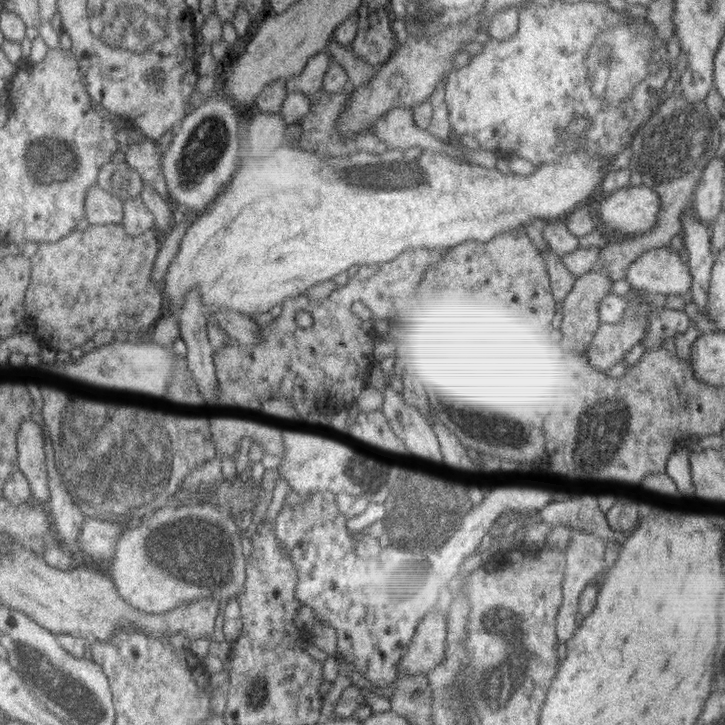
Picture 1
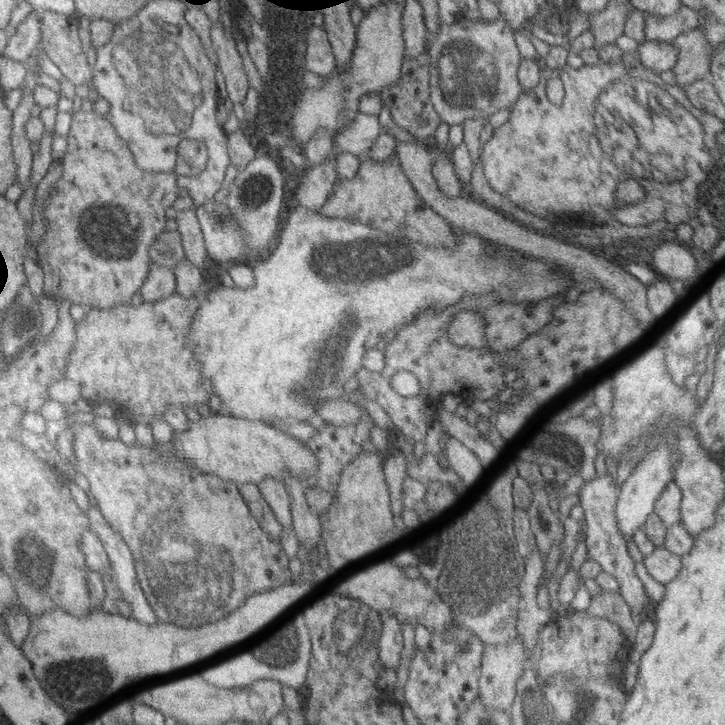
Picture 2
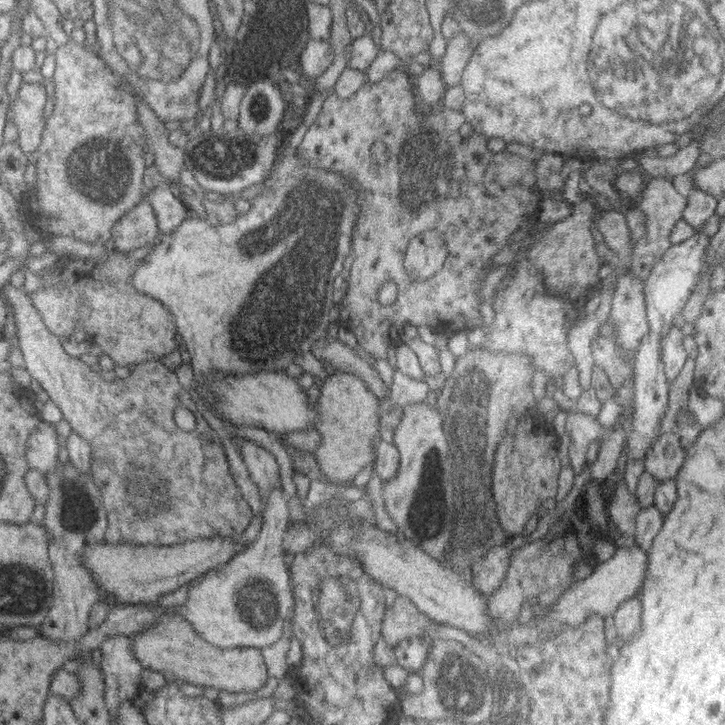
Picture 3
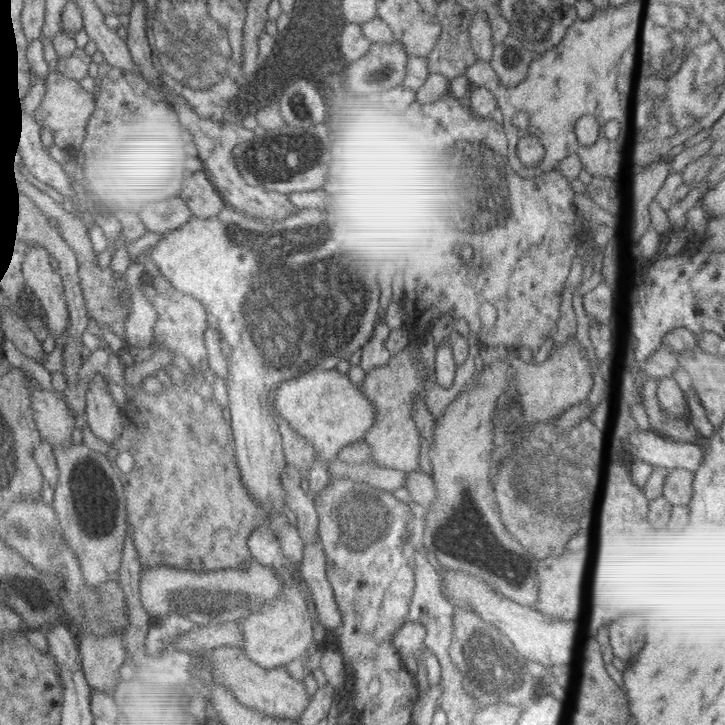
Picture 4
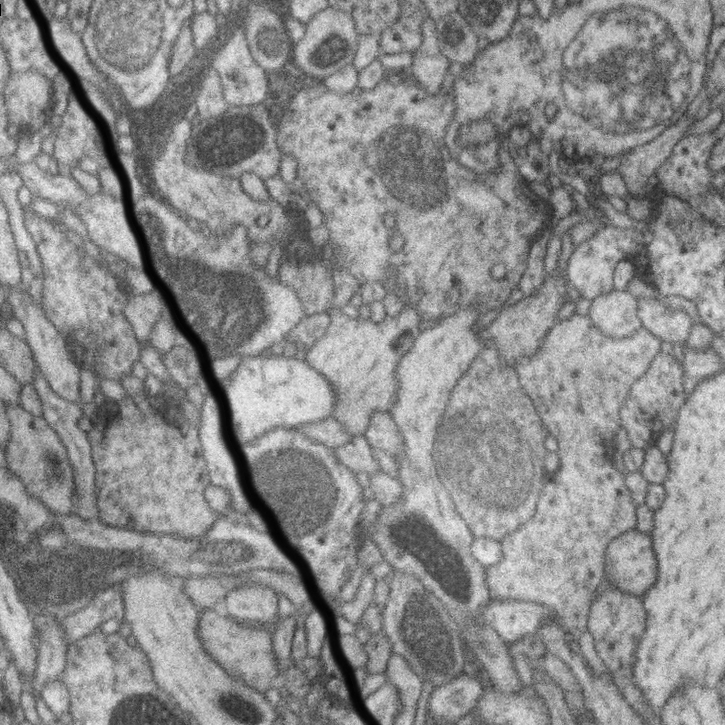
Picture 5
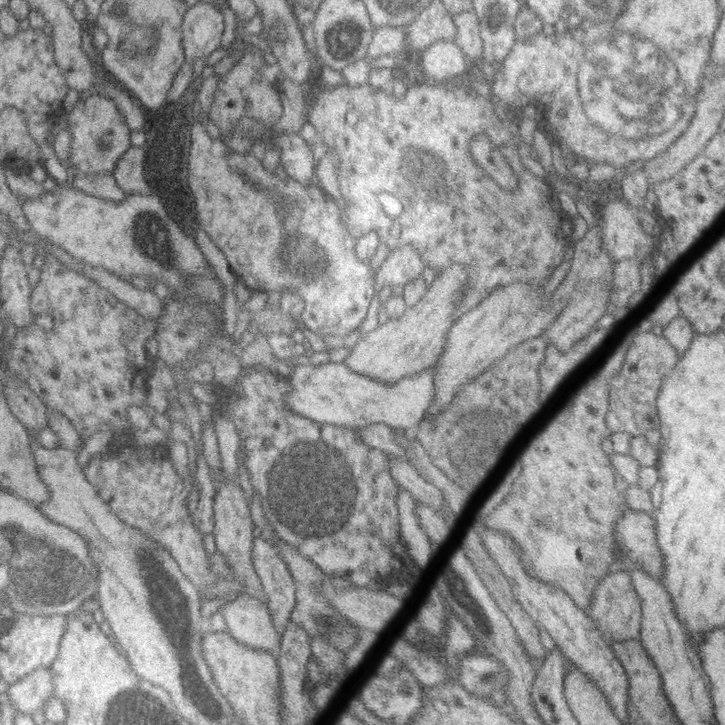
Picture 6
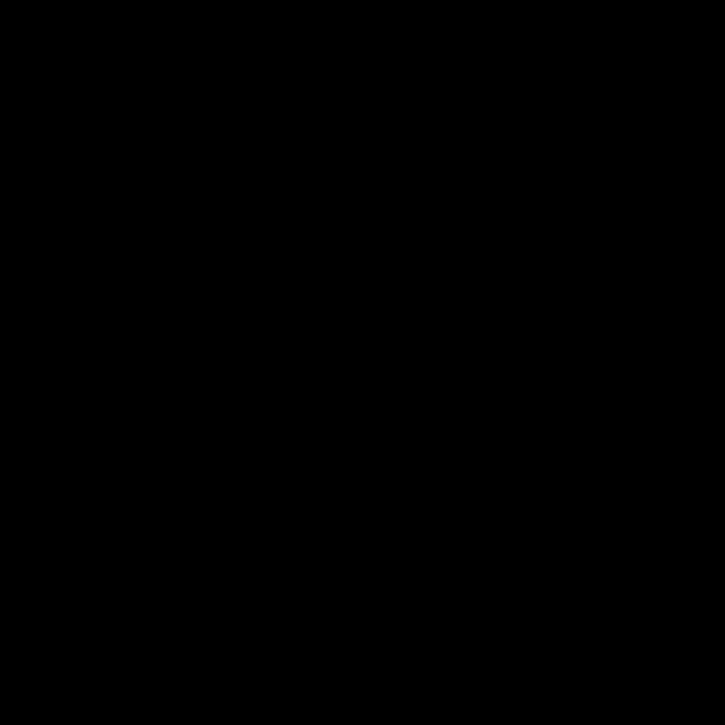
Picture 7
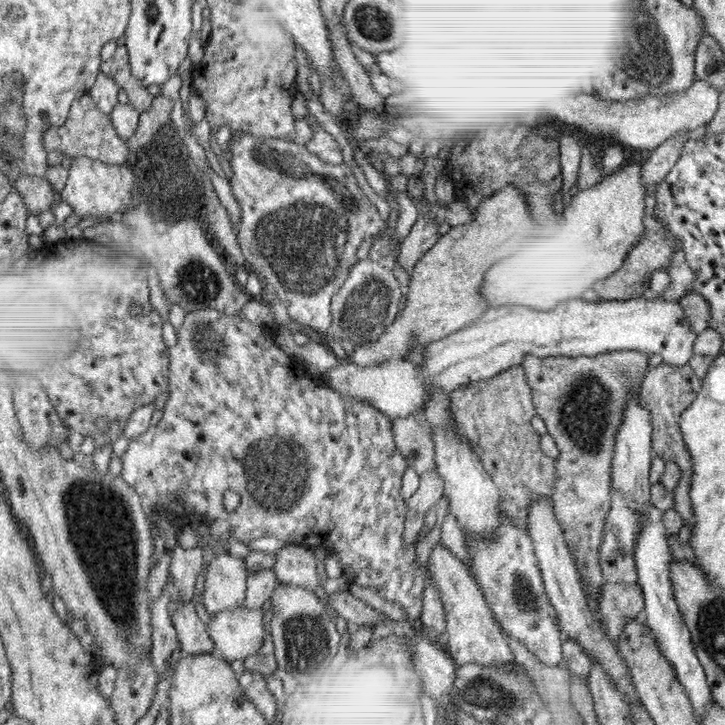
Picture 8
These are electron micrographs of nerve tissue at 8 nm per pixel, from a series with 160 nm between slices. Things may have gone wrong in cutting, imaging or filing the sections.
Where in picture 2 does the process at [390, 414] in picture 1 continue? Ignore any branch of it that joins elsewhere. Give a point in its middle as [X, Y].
[465, 464]

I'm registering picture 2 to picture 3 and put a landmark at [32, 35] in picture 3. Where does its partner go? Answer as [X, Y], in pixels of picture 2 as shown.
[47, 99]

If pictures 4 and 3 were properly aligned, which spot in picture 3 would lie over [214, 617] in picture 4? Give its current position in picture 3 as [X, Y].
[191, 601]

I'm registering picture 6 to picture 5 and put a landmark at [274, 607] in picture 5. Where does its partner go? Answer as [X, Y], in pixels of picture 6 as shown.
[256, 619]

